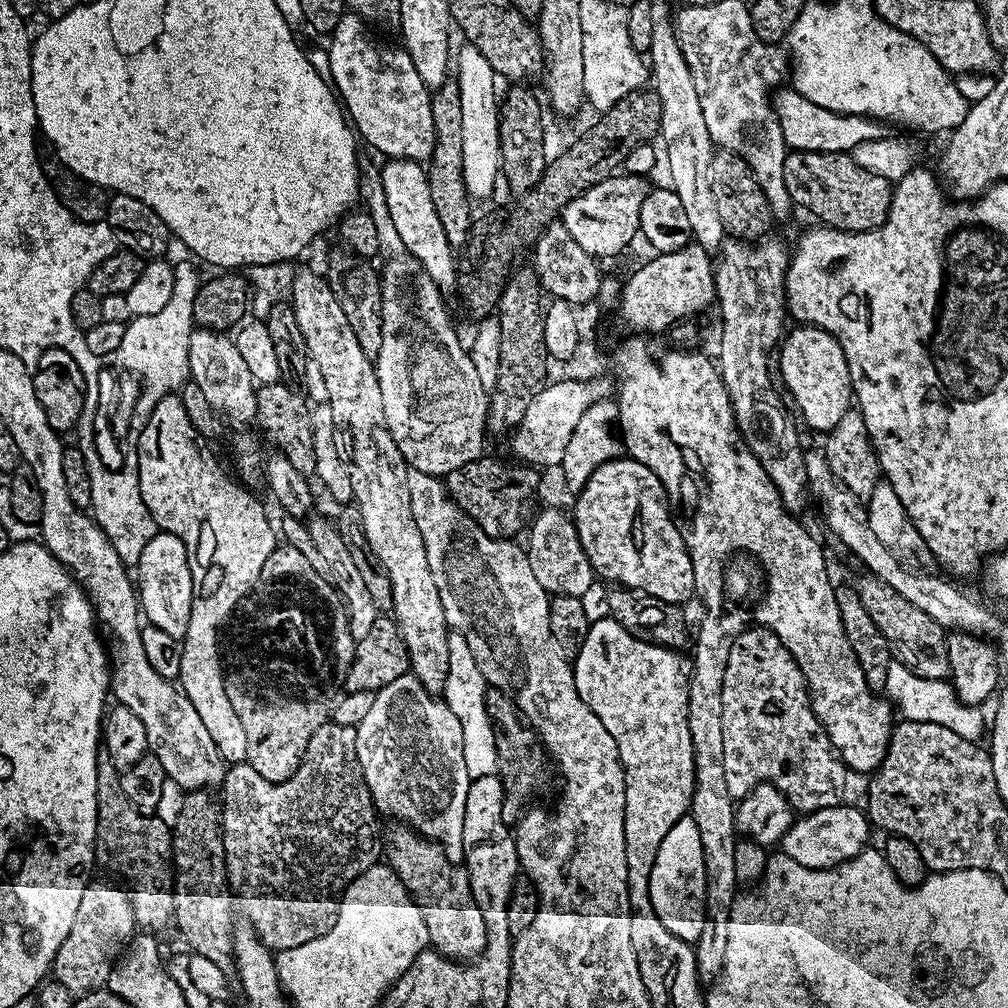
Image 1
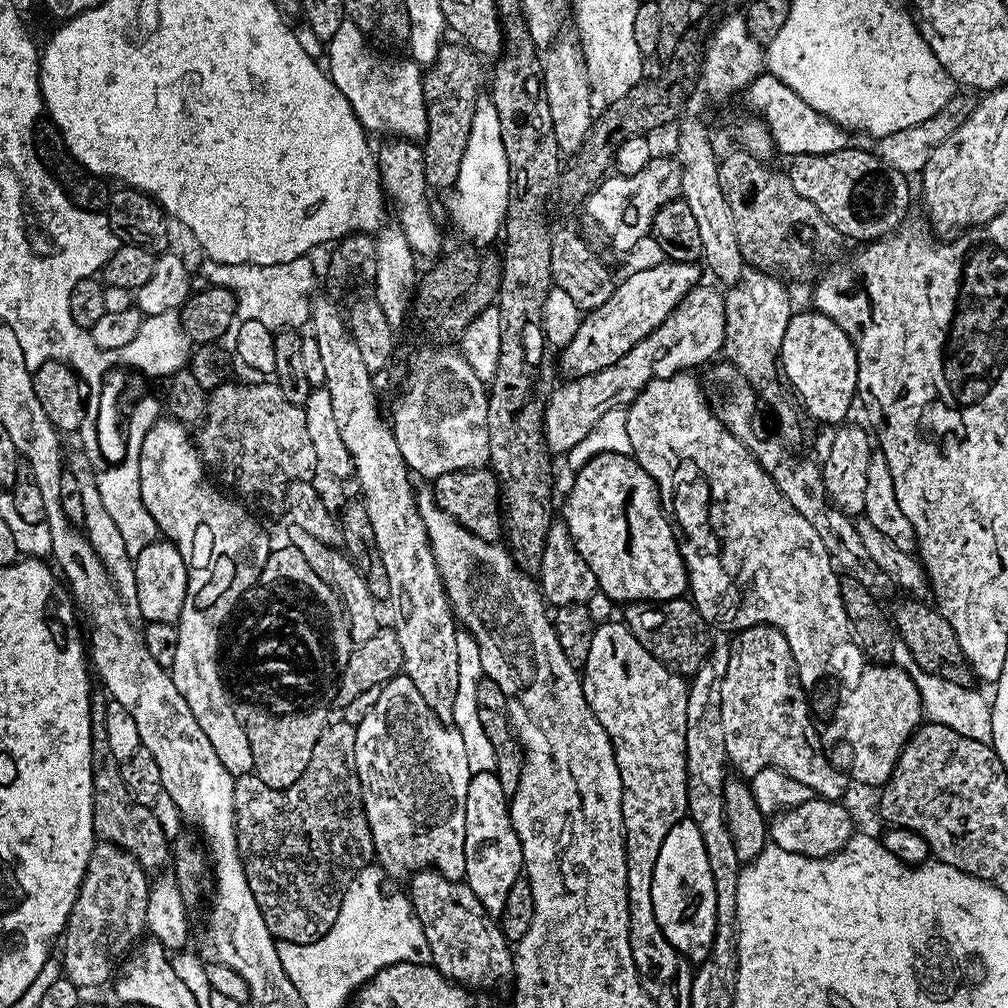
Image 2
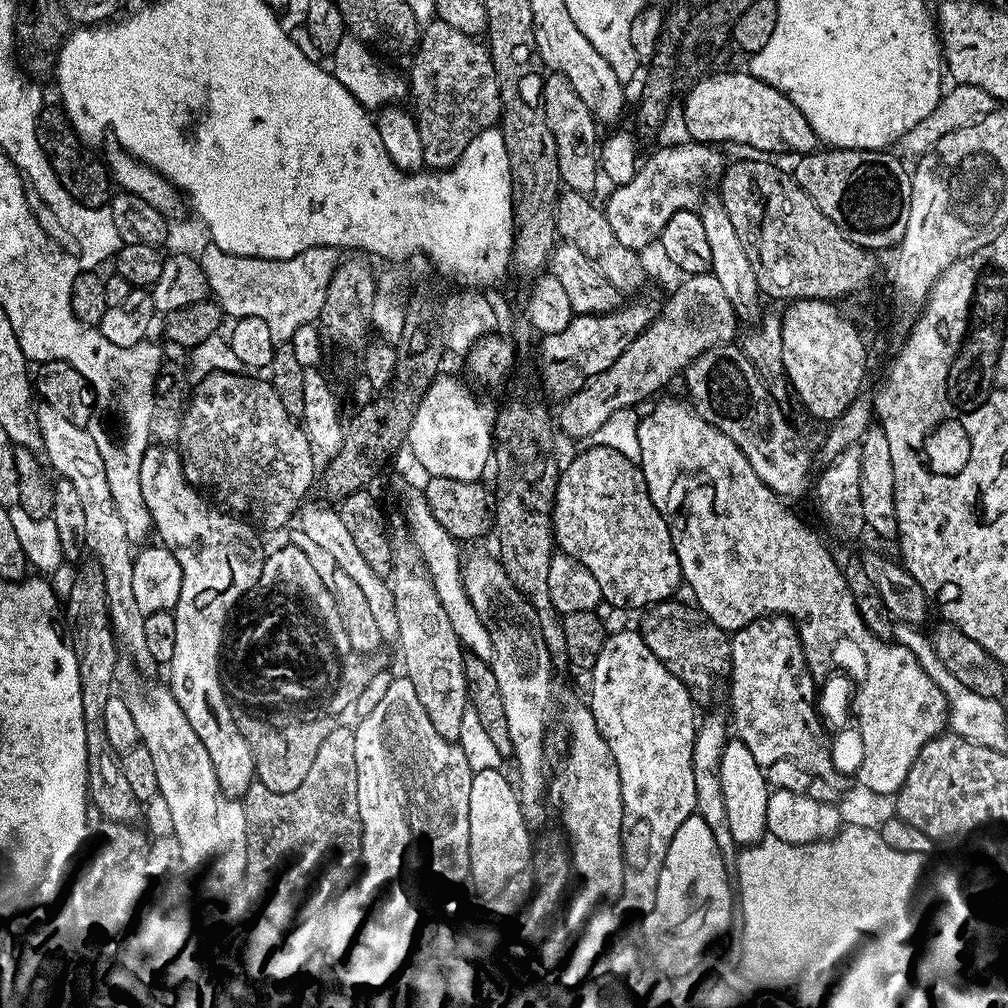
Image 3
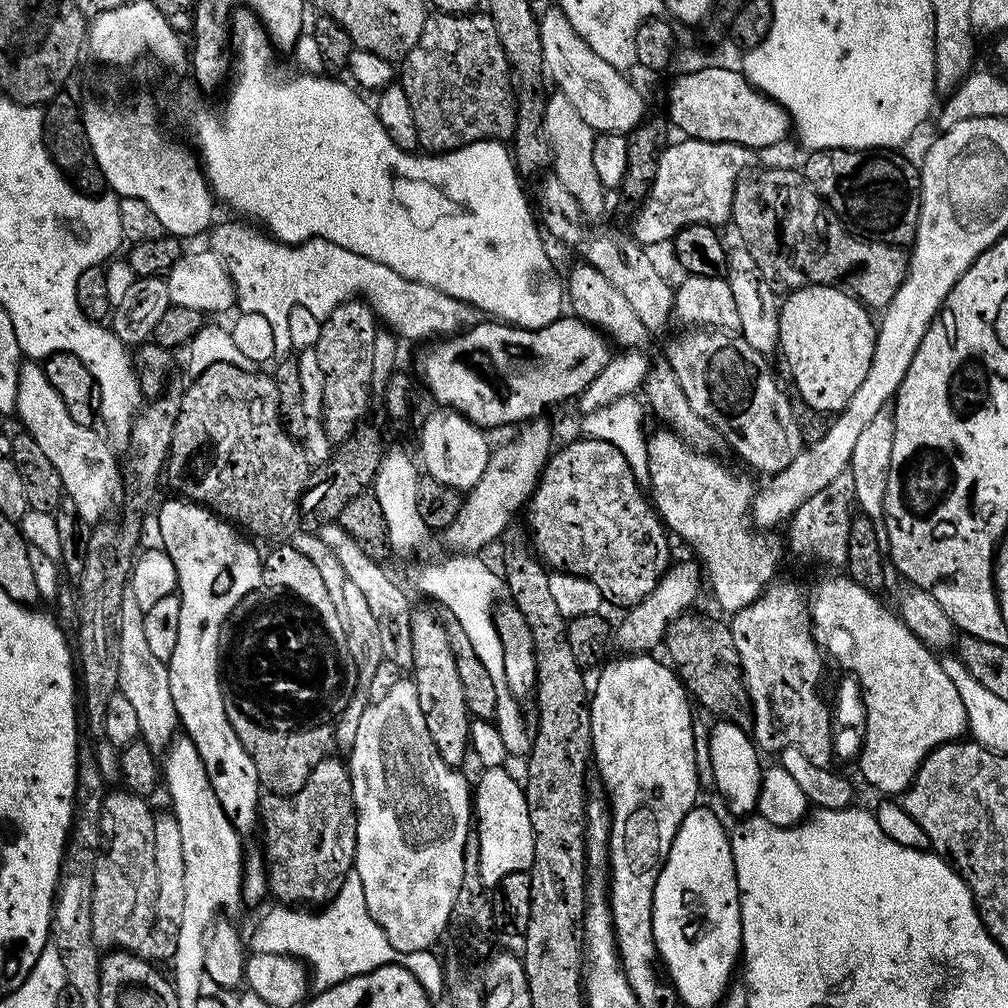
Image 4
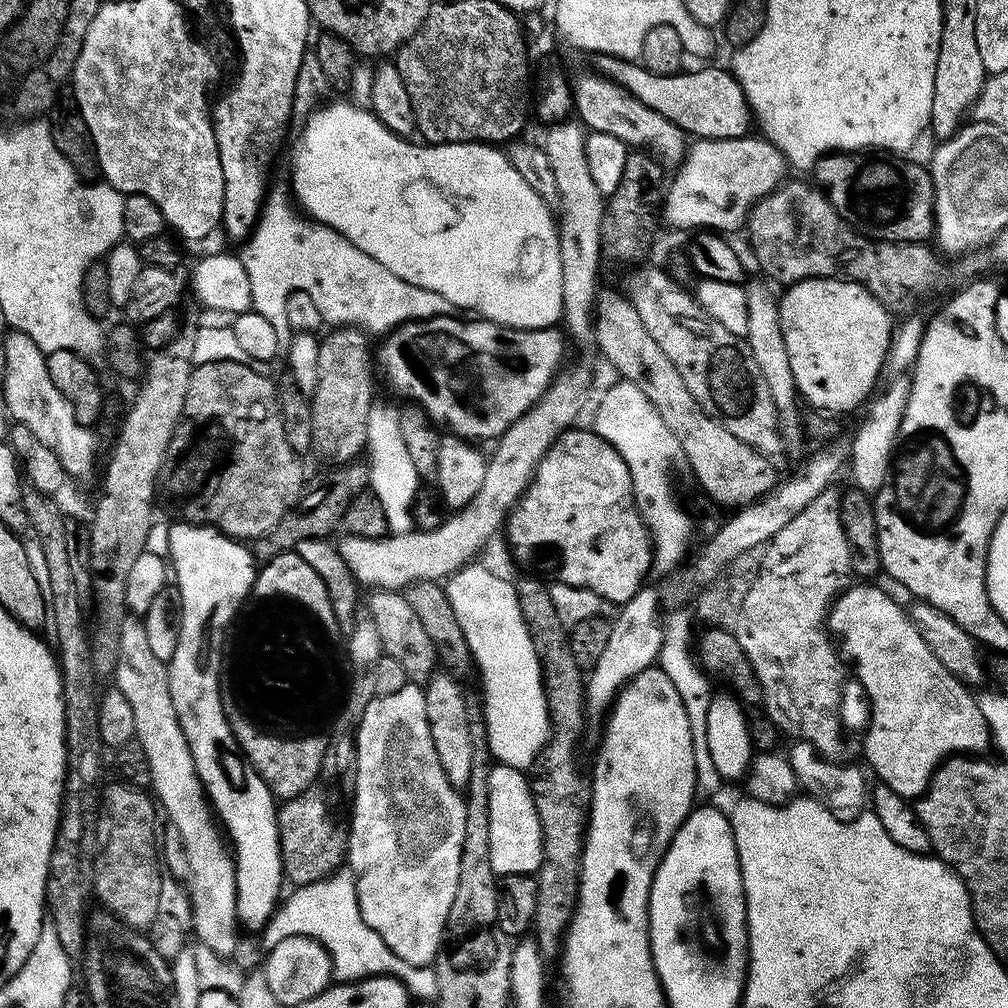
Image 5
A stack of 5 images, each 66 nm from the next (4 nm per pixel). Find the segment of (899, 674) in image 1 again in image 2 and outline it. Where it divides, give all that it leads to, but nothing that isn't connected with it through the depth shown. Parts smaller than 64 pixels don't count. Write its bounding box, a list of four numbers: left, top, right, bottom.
[892,638,993,741]

